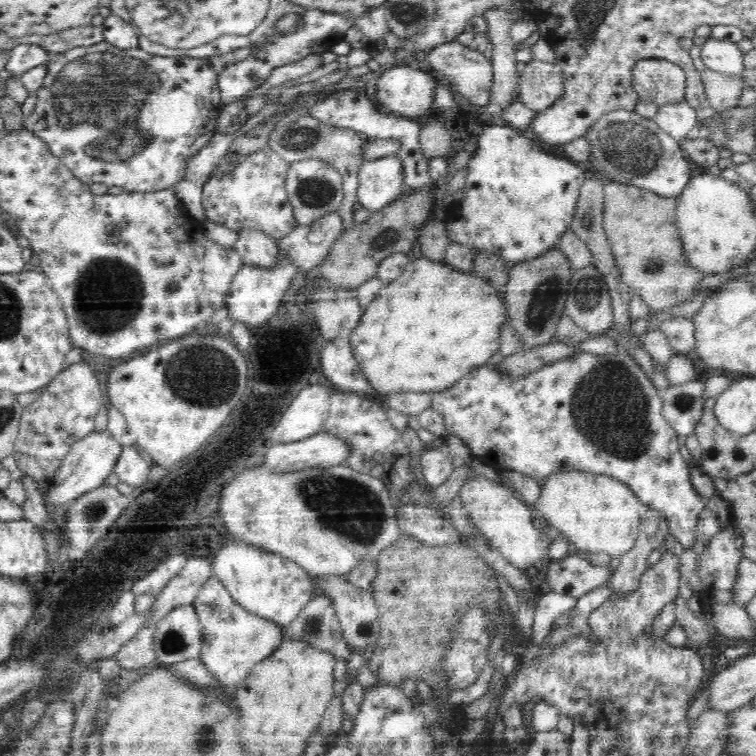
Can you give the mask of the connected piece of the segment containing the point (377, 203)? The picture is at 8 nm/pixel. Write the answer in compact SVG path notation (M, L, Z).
M397 156L364 160L358 170L357 201L366 210L382 210L405 191L404 165Z

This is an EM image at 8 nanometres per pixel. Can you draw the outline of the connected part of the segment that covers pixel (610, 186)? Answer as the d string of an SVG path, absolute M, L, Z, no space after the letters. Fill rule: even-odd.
M621 182L604 183L603 228L611 244L615 266L621 272L621 279L631 288L631 293L638 295L649 307L652 314L659 310L669 310L674 305L688 302L698 292L699 282L706 276L685 263L683 246L681 246L680 229L676 227L676 213L679 199L664 200L663 196L647 193L637 186Z

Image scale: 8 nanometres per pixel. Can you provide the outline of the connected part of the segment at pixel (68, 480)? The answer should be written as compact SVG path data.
M108 430L94 431L86 434L82 440L78 440L71 446L71 450L62 459L60 468L53 476L53 482L47 490L45 502L51 506L66 505L80 498L86 492L90 492L104 485L106 478L113 473L113 468L121 455L122 445L118 439L114 439Z

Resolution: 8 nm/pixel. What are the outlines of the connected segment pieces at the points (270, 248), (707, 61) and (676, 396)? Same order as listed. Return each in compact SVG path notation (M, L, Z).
M245 229L238 233L235 249L243 264L272 268L278 264L277 239L264 235L260 229Z
M713 36L706 38L701 47L700 56L705 68L721 72L726 76L742 76L745 64L744 55L736 43L728 39L716 39Z
M690 380L680 386L670 385L659 392L664 420L680 436L694 434L696 422L704 410L704 382Z

